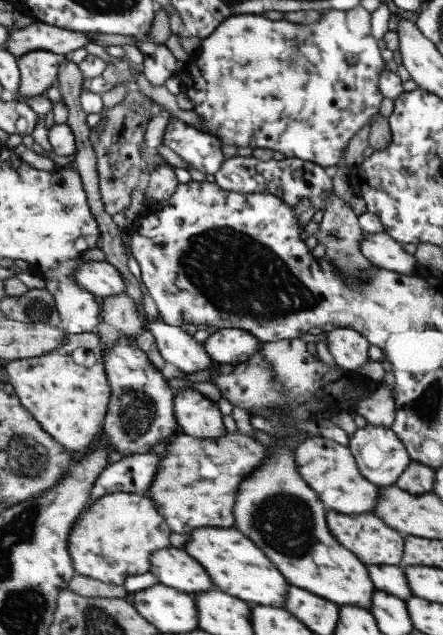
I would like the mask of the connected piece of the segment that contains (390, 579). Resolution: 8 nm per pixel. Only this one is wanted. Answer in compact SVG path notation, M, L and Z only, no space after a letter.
M371 565L367 569L377 591L394 595L403 601L413 597L409 591L403 571L398 566Z

